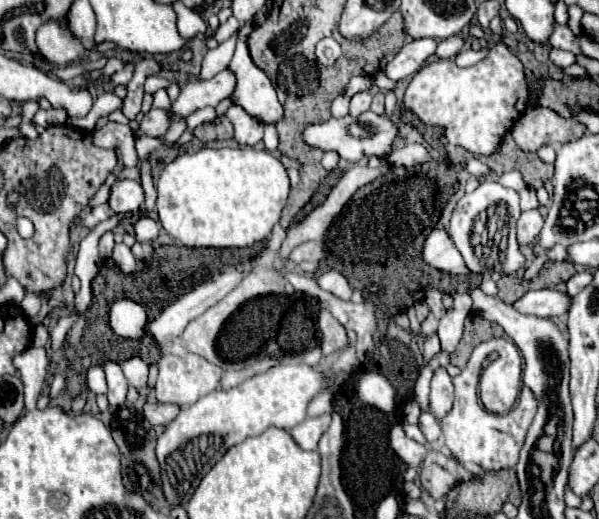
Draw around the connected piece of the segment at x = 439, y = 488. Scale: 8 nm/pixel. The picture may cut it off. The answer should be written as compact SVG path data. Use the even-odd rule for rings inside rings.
M428 451L420 469L422 487L434 499L442 499L452 485L456 485L456 481L468 481L468 477L474 477L474 473L438 451Z

